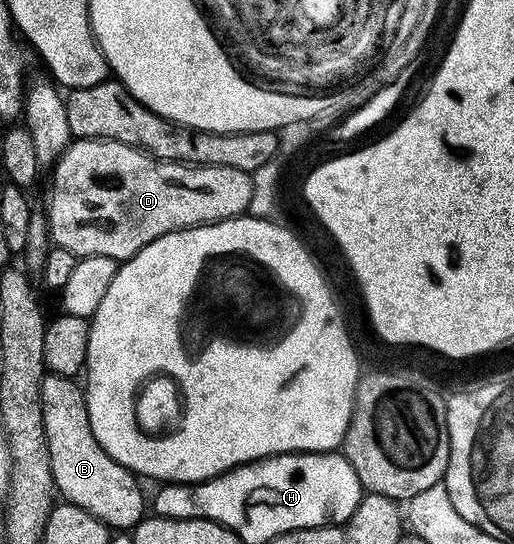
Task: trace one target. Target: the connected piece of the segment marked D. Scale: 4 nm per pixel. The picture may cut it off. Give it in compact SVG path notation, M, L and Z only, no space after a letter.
M81 139L69 143L60 158L56 160L52 171L52 184L48 187L48 211L46 218L48 221L48 234L51 242L62 249L70 249L77 257L85 255L97 255L98 257L110 257L117 261L123 261L134 257L150 241L162 237L171 231L180 231L183 227L198 227L202 223L221 223L224 219L234 219L243 216L250 205L252 196L252 177L249 172L242 169L226 169L225 167L197 167L187 163L165 163L163 159L154 159L151 155L146 155L134 147L127 147L118 141L109 139Z

